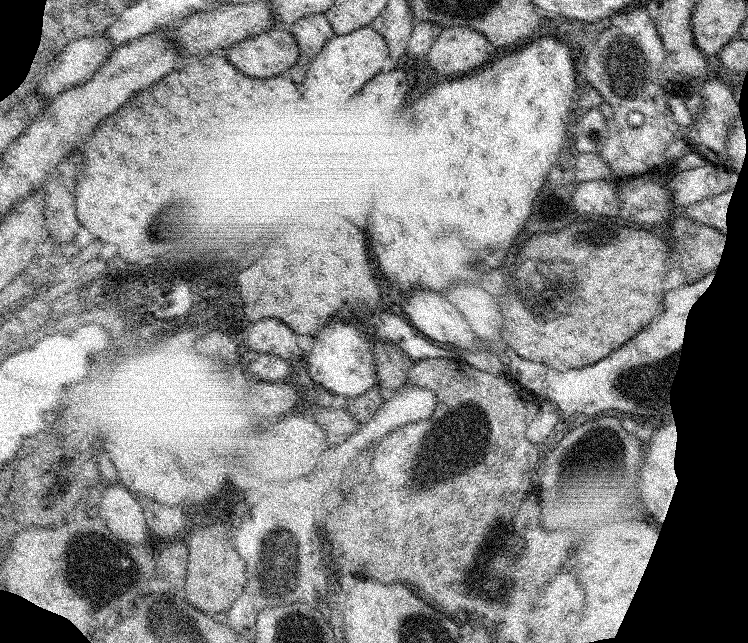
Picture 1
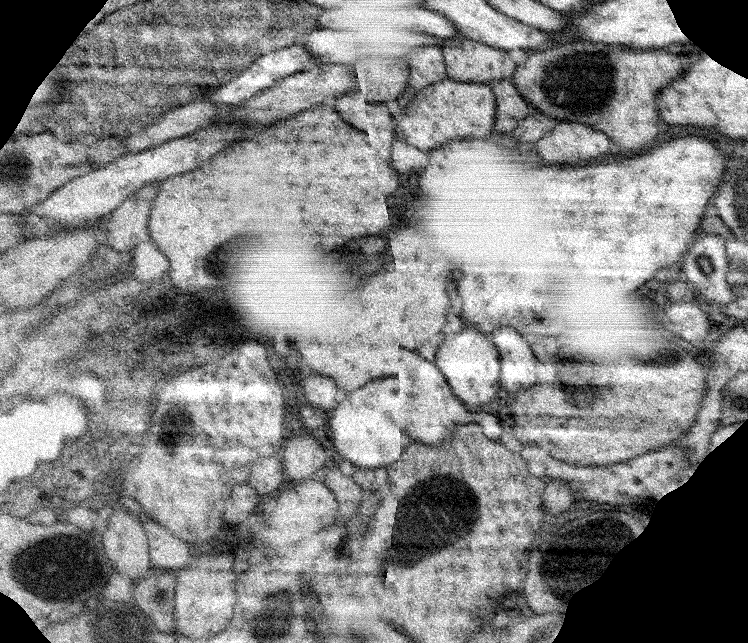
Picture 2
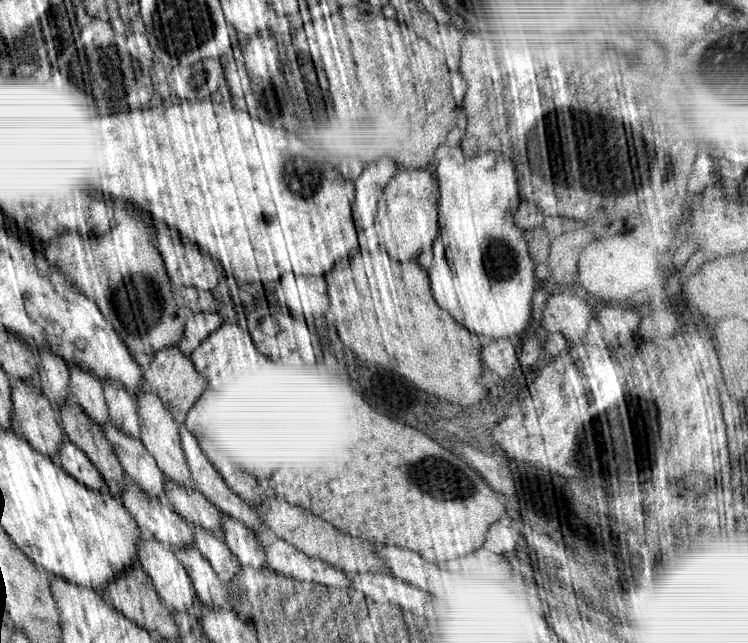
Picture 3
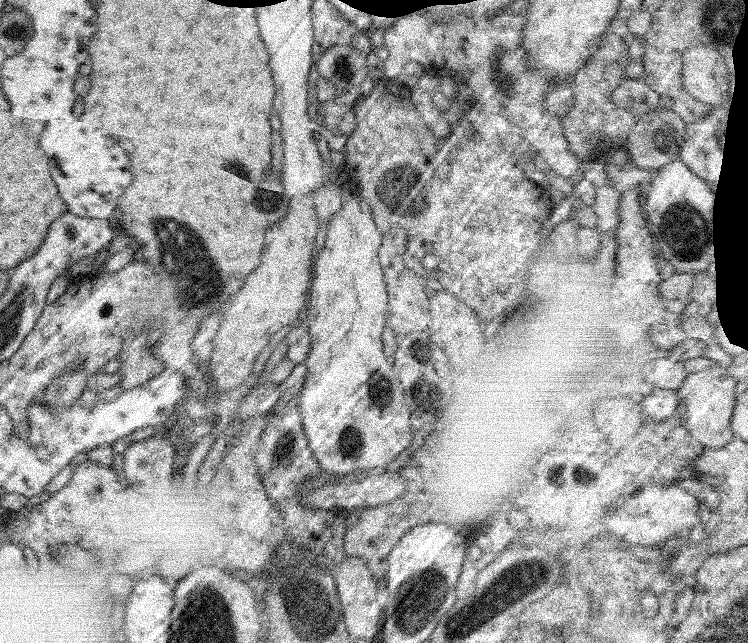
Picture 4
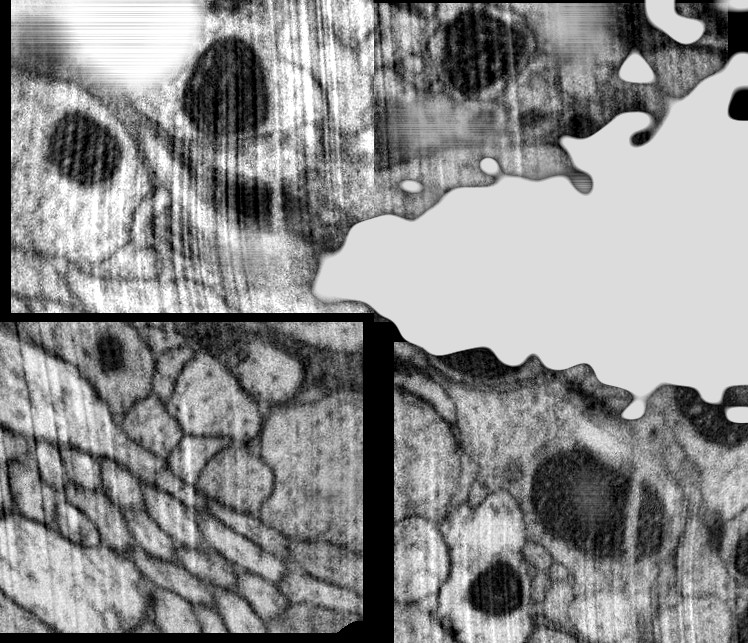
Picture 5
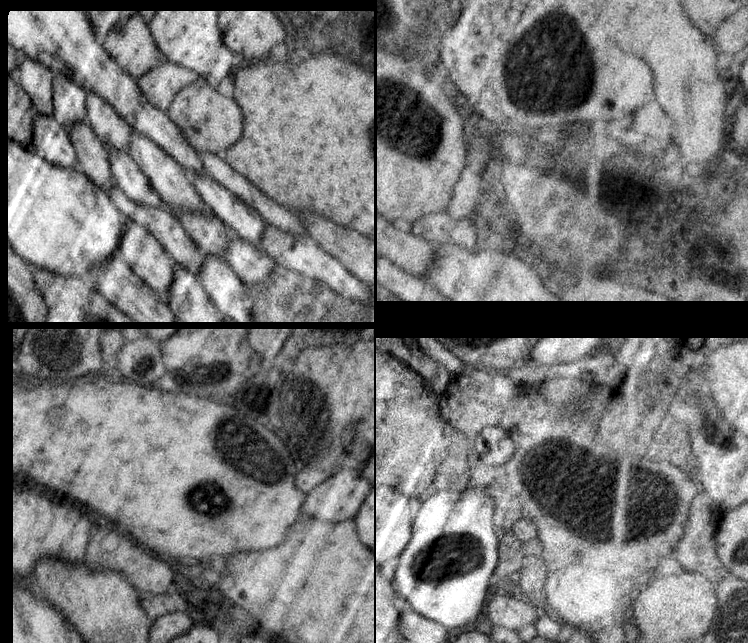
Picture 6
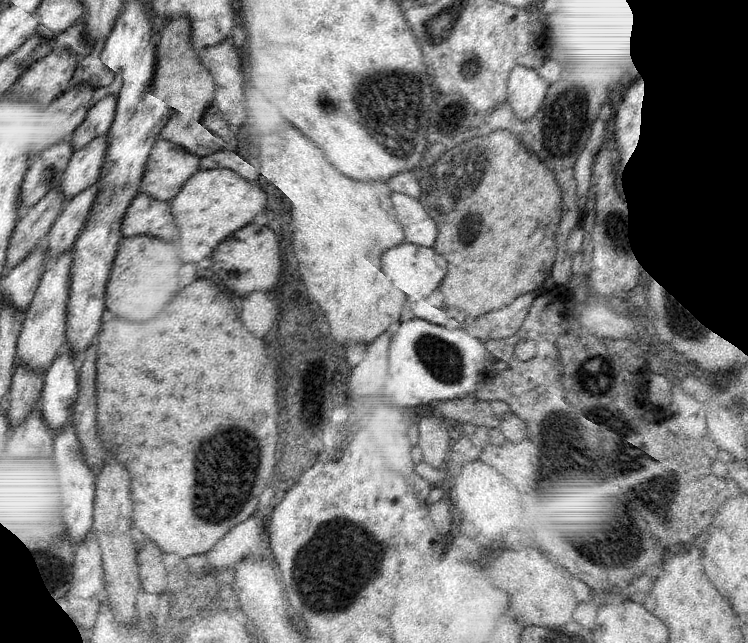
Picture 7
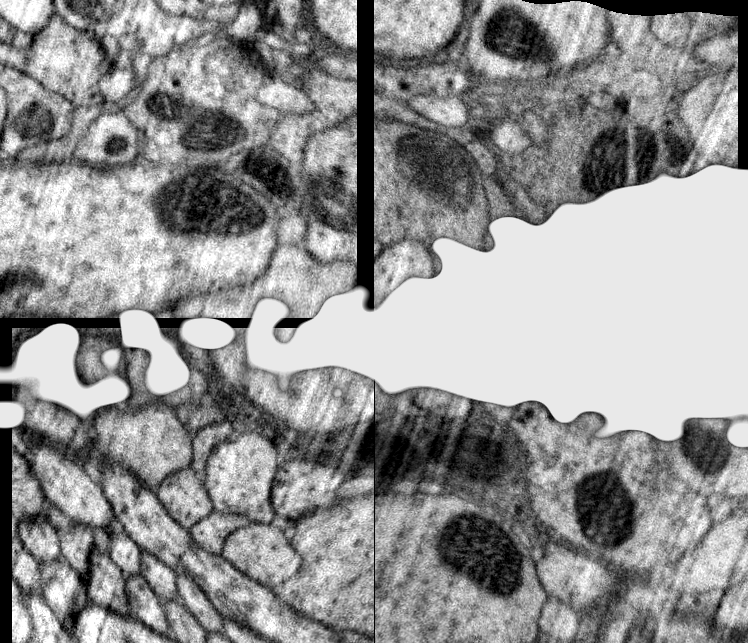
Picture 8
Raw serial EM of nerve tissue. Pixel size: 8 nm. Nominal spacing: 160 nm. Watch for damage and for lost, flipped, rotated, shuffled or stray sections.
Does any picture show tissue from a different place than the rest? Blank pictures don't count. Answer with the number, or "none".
4

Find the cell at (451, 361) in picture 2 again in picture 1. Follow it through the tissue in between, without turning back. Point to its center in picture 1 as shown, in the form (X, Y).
(439, 320)

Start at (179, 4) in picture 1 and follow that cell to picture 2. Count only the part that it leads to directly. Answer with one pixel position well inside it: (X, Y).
(272, 66)

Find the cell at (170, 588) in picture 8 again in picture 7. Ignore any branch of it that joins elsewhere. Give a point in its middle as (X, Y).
(84, 164)

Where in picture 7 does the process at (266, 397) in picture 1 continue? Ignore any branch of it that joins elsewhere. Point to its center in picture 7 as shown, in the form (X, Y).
(432, 436)

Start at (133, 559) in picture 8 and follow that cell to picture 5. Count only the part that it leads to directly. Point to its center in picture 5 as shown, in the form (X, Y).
(46, 458)

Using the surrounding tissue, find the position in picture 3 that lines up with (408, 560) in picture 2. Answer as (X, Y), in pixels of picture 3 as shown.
(616, 133)

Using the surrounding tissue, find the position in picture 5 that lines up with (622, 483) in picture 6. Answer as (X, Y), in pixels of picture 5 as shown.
(634, 506)

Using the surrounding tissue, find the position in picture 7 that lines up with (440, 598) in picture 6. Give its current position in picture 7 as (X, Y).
(410, 378)

